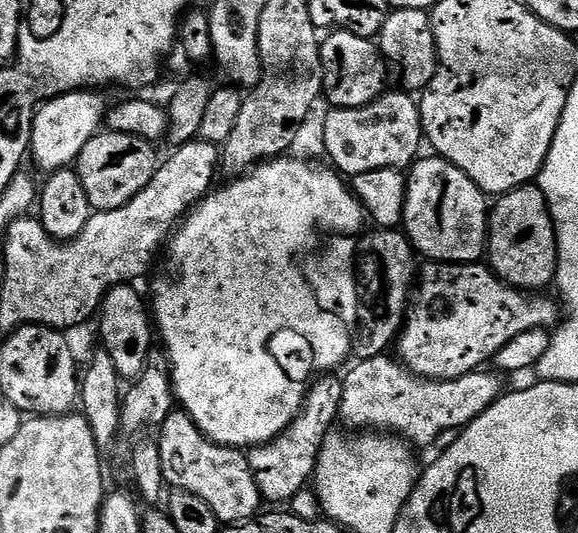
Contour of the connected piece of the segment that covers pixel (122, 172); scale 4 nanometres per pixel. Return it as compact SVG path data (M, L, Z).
M104 129L93 135L76 158L74 170L82 181L82 189L86 189L86 197L90 199L93 212L109 211L125 207L154 177L158 166L157 148L147 143L142 137L134 137L130 133L114 133Z

